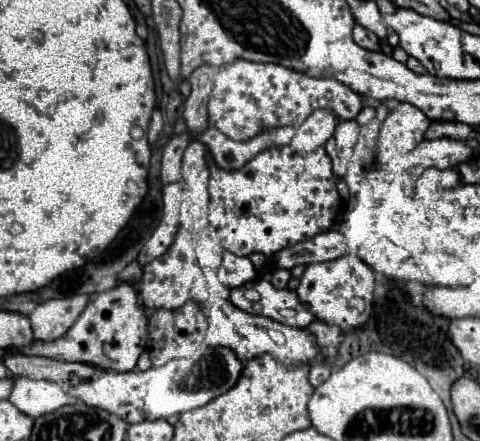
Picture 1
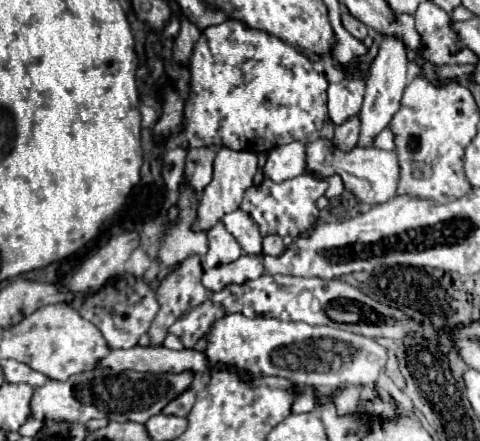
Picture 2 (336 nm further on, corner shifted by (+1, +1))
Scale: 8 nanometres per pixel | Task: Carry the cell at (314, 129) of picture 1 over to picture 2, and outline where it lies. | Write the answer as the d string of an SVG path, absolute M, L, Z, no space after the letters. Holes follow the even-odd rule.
M292 142L270 150L264 164L266 178L272 182L284 182L300 174L304 174L304 142Z

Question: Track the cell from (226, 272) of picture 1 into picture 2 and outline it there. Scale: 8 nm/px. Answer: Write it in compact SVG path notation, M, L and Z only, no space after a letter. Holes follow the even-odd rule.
M222 222L214 224L208 230L208 252L202 260L202 266L214 268L216 264L228 264L242 256L242 248L236 238L224 228Z

